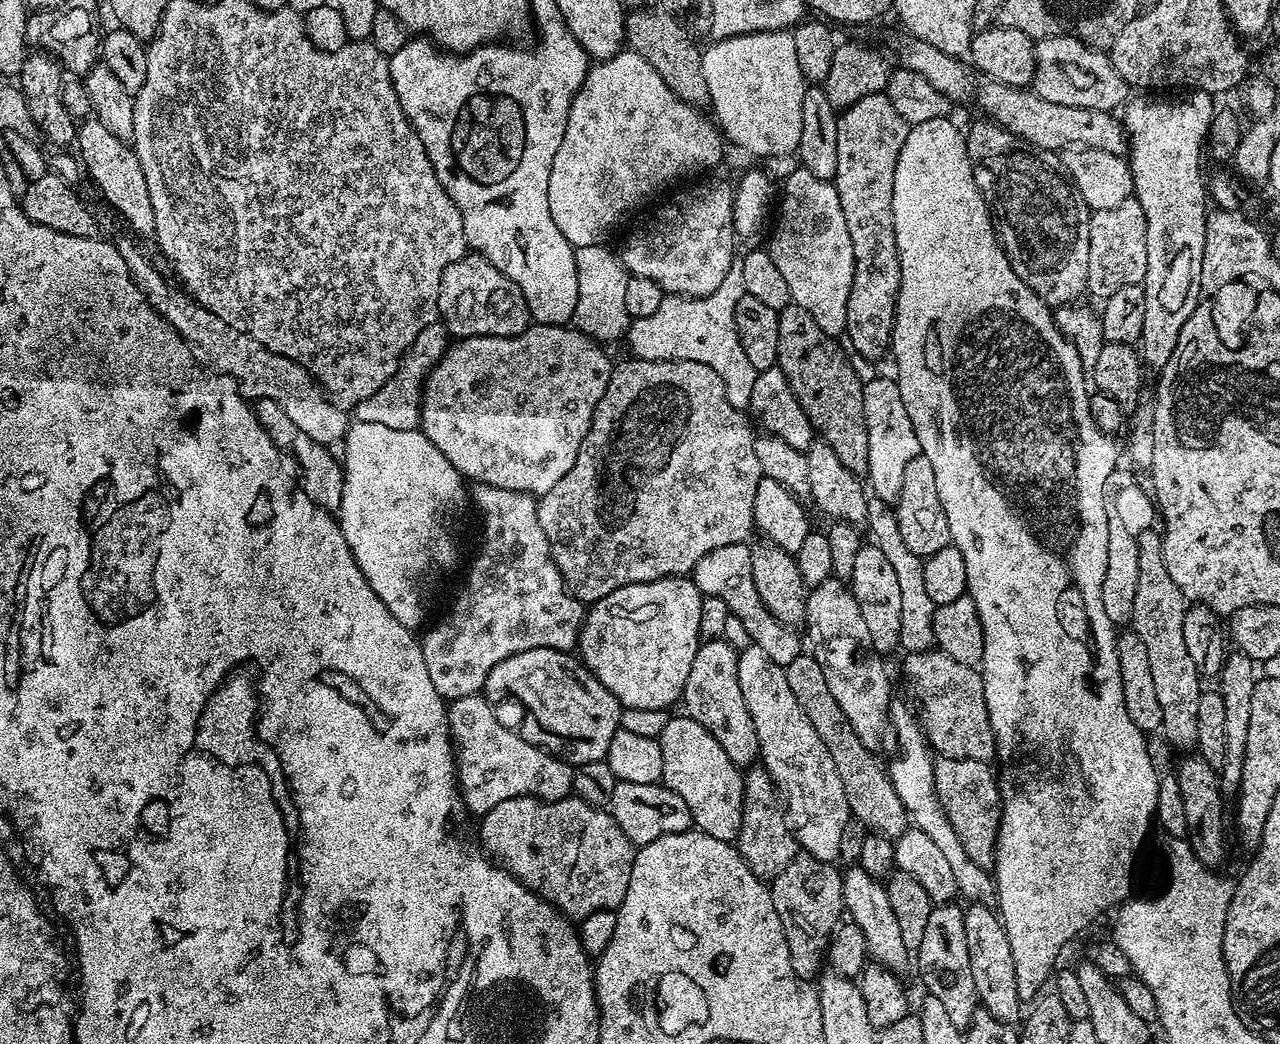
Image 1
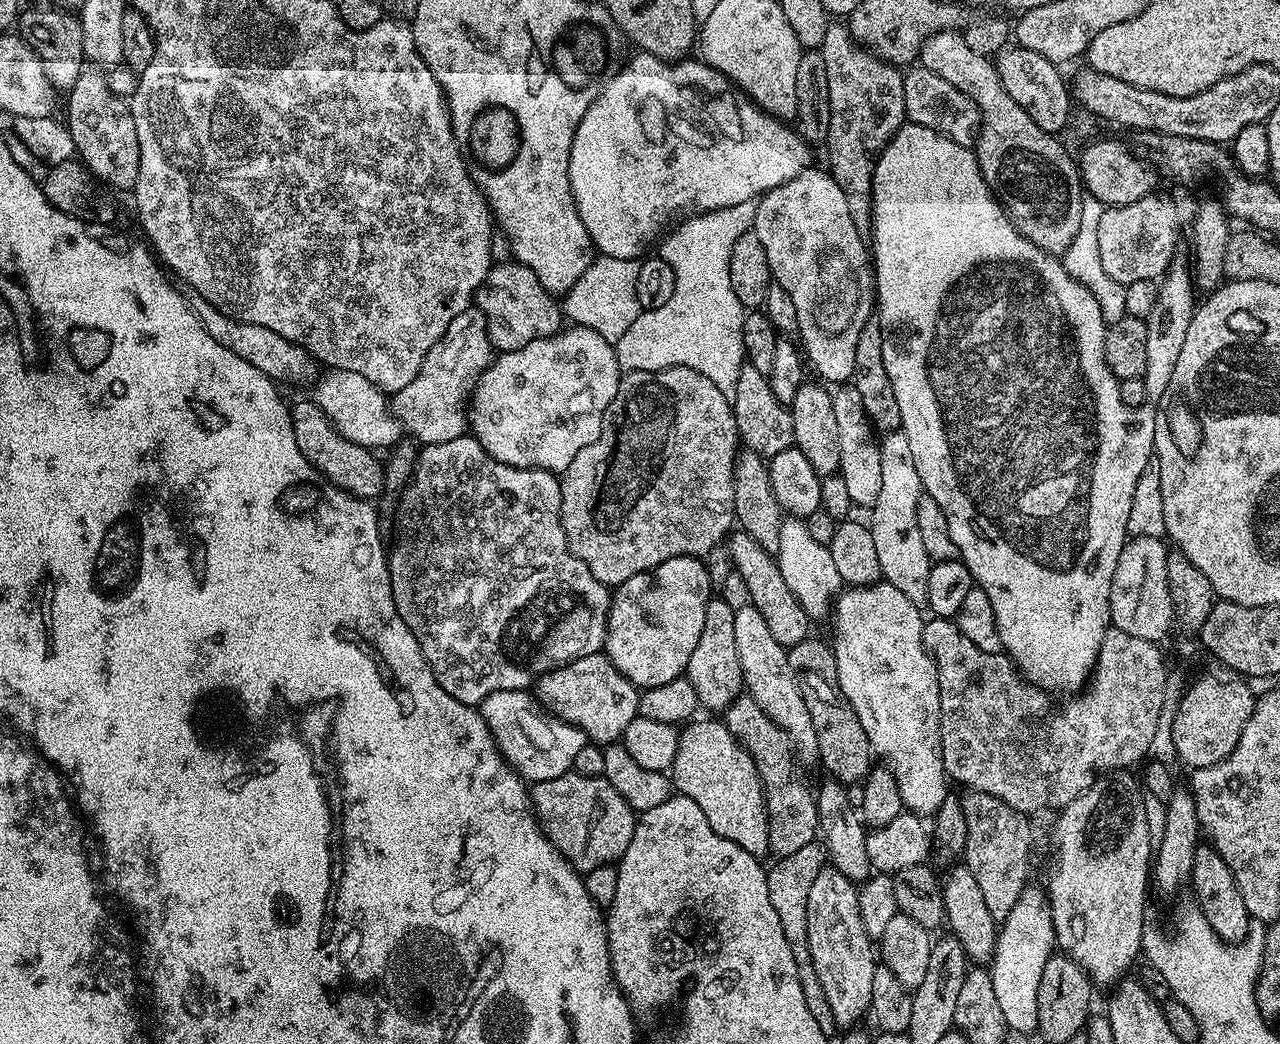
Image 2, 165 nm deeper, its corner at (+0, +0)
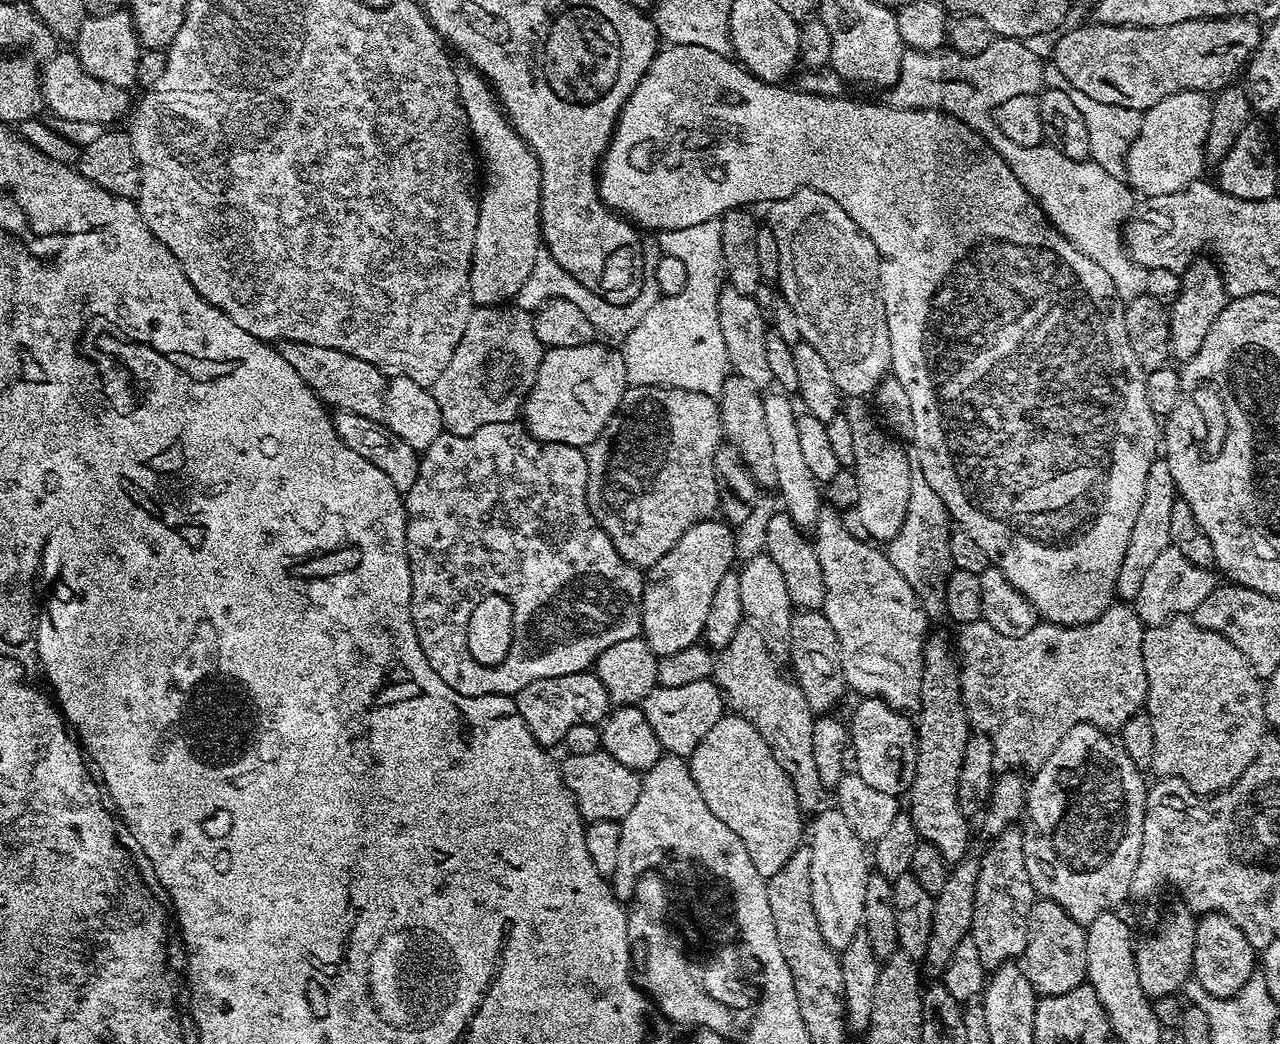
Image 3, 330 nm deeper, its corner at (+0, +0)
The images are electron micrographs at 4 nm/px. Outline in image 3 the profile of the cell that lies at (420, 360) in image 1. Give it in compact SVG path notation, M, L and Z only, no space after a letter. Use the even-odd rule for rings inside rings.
M480 306L473 311L466 322L462 342L458 342L454 358L450 358L450 366L442 370L430 389L440 411L441 429L449 436L469 436L491 424L512 424L515 416L517 419L521 415L524 397L538 374L542 345L534 334L532 316L519 307L508 307L512 306Z

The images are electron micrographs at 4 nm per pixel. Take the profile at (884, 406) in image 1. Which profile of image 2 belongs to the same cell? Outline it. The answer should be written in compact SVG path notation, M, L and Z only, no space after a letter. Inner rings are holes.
M903 430L889 432L880 440L882 454L882 491L878 493L875 504L871 505L870 527L874 534L874 547L878 553L878 566L881 577L893 584L914 606L927 609L926 578L930 578L933 561L922 546L918 535L918 502L922 495L918 466L914 466L914 454L910 454L910 438Z

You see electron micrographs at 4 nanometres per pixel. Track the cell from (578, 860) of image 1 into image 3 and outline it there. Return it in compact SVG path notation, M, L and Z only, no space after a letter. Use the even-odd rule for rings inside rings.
M603 750L594 754L565 755L560 764L560 773L564 775L564 784L576 798L576 805L585 821L610 820L623 822L634 810L642 789L641 773L622 766L618 758L610 758Z

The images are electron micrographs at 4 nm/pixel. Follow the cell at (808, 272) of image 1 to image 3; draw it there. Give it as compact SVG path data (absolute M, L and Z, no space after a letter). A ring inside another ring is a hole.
M795 192L790 198L773 203L771 208L766 226L774 234L774 242L778 242L778 291L790 302L790 310L794 310L800 331L799 344L822 366L826 382L830 382L830 390L834 390L837 398L844 402L859 401L859 396L871 389L884 368L882 306L868 239L830 198L817 192Z

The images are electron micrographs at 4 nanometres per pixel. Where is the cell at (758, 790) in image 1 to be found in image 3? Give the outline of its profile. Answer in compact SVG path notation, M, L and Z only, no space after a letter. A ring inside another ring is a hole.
M745 622L730 640L730 646L721 649L715 657L712 680L720 689L725 705L735 715L746 718L746 722L755 726L758 734L762 734L766 746L770 746L774 758L778 758L778 766L782 766L782 770L786 770L792 779L805 825L819 825L820 815L825 815L826 809L822 802L822 790L819 789L818 770L814 764L814 742L818 730L806 714L802 690L796 685L795 679L787 675L784 677L779 668L778 662L766 650L762 634L753 624Z

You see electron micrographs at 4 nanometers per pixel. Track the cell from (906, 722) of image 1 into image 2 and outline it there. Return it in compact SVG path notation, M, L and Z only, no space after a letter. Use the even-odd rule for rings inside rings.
M877 582L867 584L864 588L845 587L843 591L836 597L834 611L831 613L832 632L836 635L836 640L831 641L832 653L836 655L836 674L835 681L840 686L840 693L848 699L848 704L854 710L854 714L858 714L858 722L862 722L862 730L866 730L866 738L870 742L873 753L877 757L880 756L883 763L894 774L894 782L898 782L898 794L902 794L902 802L905 809L913 812L915 816L921 818L935 817L936 811L942 806L942 802L950 795L950 777L944 770L942 762L942 746L940 745L940 691L938 690L938 674L936 667L932 661L931 654L924 649L924 625L926 623L921 609L914 606L914 602L910 602L910 598L906 598L906 594L902 594L902 590L898 590L893 584L887 582Z

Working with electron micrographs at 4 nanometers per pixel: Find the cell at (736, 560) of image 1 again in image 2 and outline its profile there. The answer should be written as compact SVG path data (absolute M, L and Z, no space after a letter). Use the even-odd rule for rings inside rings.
M743 530L733 531L727 546L732 555L733 569L740 572L742 578L746 578L746 587L749 588L752 599L751 604L760 611L762 618L766 618L766 626L770 626L770 634L774 634L775 640L783 648L790 649L798 642L809 639L810 617L806 614L806 610L802 610L798 598L794 598L790 586L786 586L786 582L782 579L782 570L778 570L775 555L762 550L762 546L754 542L751 534Z

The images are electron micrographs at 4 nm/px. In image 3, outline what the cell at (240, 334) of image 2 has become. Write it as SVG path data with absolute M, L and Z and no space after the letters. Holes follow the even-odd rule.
M284 342L279 345L278 353L321 404L329 409L336 408L337 413L348 412L352 416L363 416L364 419L373 422L381 419L386 377L374 366L370 366L350 354L342 354L338 350L309 344Z

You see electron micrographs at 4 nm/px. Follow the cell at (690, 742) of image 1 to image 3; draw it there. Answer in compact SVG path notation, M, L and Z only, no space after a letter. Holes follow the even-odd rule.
M725 714L714 728L696 747L694 754L688 760L688 769L692 772L694 782L698 782L698 790L702 790L702 798L710 811L742 838L758 874L765 878L777 876L790 862L790 858L805 843L804 831L806 825L800 813L798 794L794 792L792 779L778 766L778 758L766 746L762 734L746 718L735 714Z

